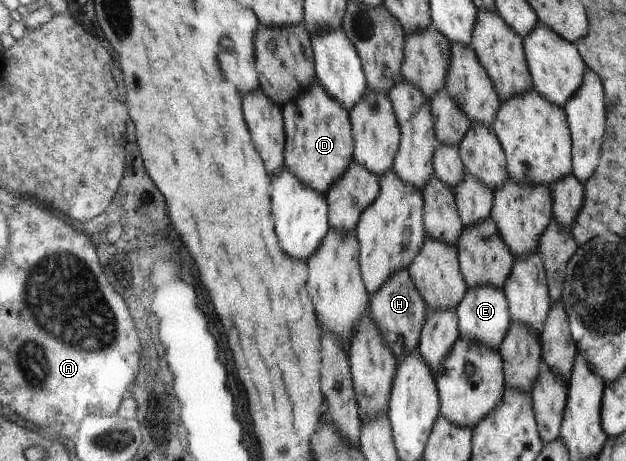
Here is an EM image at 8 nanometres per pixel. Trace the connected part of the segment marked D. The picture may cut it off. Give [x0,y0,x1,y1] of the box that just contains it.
[281,77,354,193]

